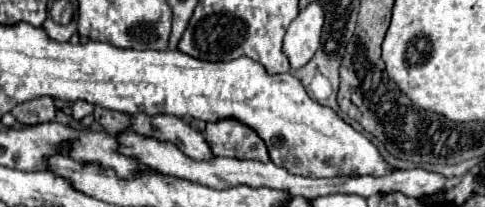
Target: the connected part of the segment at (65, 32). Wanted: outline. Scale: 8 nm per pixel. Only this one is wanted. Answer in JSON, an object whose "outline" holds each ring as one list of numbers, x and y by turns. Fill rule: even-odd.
{"outline":[[47,17,45,23,43,23,43,29,55,41,69,41,71,35,77,32,77,20,73,19,69,25,57,25,51,17]]}

